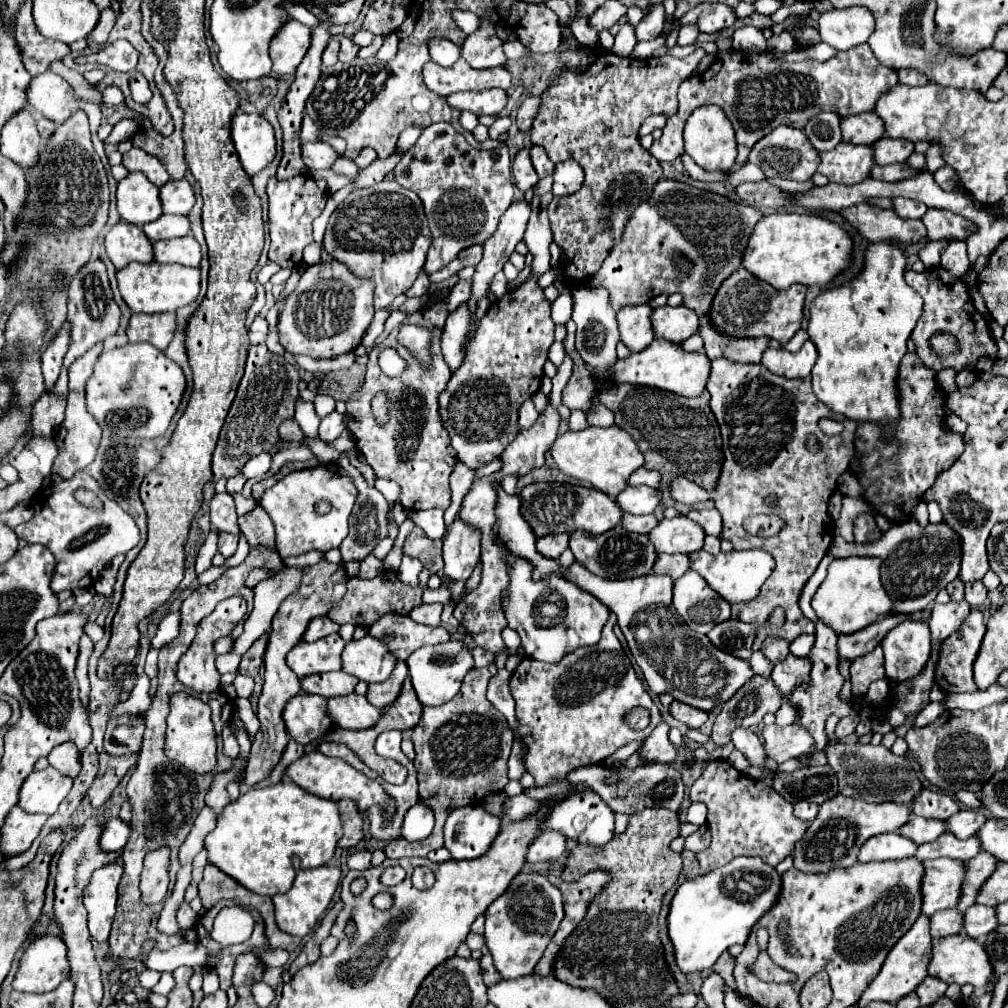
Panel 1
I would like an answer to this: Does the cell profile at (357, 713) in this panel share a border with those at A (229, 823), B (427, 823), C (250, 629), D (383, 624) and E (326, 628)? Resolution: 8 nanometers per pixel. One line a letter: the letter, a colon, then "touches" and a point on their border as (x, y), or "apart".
A: apart
B: apart
C: apart
D: apart
E: apart

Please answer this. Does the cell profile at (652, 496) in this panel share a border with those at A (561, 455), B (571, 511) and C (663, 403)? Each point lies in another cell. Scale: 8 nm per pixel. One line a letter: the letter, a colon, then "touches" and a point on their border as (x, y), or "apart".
A: touches (621, 491)
B: touches (619, 506)
C: touches (660, 495)

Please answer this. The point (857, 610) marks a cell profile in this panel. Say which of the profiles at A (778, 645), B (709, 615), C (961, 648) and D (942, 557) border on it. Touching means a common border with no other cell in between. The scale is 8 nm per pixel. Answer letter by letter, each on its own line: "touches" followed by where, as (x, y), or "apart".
A: apart
B: apart
C: apart
D: touches (880, 574)

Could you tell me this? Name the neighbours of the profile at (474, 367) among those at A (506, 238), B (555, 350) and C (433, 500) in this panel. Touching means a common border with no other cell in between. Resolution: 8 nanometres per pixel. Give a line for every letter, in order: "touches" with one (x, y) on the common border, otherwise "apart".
A: touches (527, 222)
B: touches (548, 350)
C: touches (445, 428)

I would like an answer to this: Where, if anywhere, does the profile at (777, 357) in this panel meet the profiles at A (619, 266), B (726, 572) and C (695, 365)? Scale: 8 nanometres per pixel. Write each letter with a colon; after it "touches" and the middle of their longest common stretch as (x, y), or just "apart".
A: touches (763, 354)
B: apart
C: apart

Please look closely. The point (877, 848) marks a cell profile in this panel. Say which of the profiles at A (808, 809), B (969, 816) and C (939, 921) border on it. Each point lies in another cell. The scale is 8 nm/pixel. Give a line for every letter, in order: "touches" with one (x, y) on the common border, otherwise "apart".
A: apart
B: apart
C: apart

